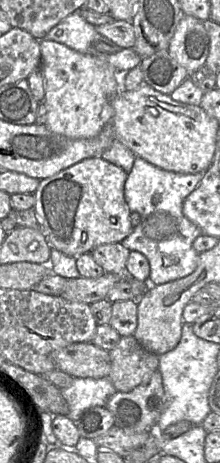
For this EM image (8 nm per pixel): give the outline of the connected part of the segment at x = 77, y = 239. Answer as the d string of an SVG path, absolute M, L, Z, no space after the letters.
M102 157L84 159L59 173L40 180L34 193L34 210L39 222L43 225L43 234L51 248L65 255L77 258L89 253L103 244L121 243L131 234L131 211L124 197L124 186L128 174L120 167L103 160Z

